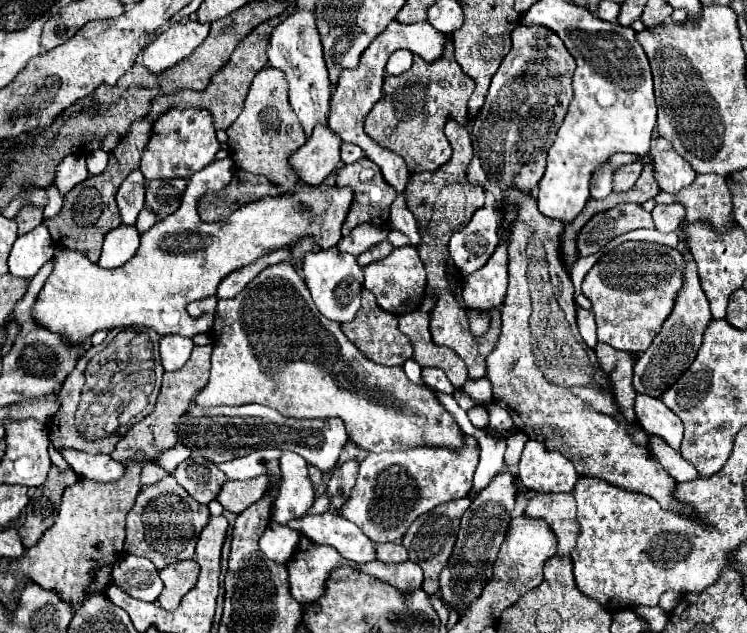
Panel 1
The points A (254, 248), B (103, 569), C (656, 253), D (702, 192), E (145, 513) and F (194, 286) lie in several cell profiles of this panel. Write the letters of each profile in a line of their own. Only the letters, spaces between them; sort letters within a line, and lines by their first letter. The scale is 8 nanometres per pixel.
A F
B
C
D
E

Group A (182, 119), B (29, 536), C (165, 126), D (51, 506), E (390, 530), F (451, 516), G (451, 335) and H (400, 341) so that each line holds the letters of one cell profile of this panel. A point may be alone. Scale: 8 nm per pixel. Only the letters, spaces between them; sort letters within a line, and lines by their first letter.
A C
B D
E
F
G
H

